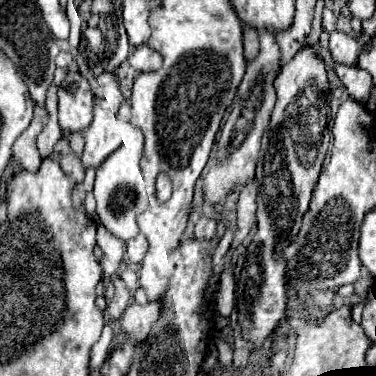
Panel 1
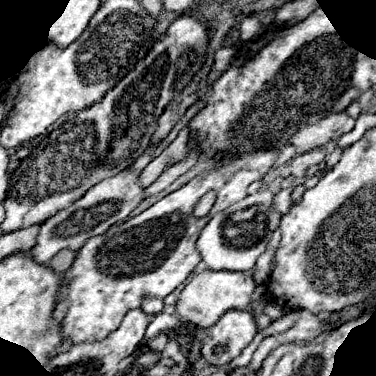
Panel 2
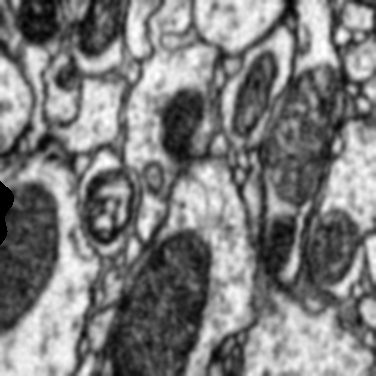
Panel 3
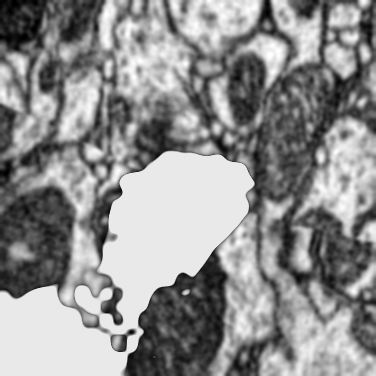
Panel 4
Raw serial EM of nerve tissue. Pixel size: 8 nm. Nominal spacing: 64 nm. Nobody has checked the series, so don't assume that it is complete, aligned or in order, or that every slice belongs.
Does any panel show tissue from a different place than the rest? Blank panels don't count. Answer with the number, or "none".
none

